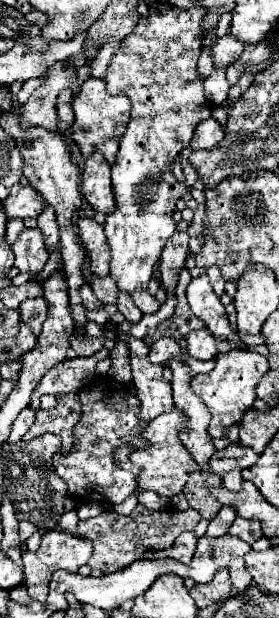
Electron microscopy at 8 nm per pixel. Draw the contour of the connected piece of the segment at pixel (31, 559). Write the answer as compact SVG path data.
M45 532L41 536L41 546L31 552L31 550L23 550L23 572L25 572L25 586L29 590L31 600L37 602L45 602L47 600L47 592L49 592L49 582L55 570L67 570L67 572L77 572L79 566L87 564L89 556L93 552L93 544L87 538L77 538L73 534L67 532Z

